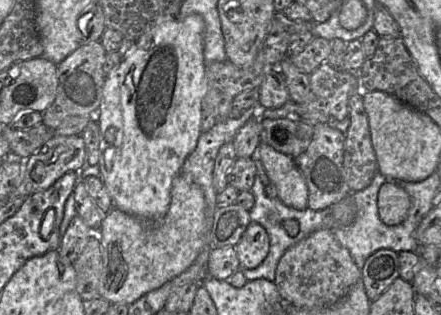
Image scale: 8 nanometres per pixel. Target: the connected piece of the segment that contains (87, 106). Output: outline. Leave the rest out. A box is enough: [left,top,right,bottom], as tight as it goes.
[42,41,106,130]

